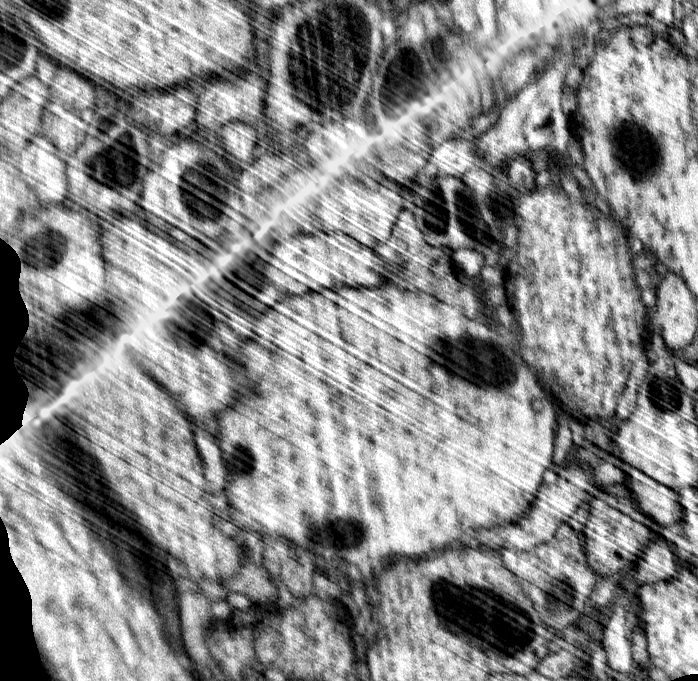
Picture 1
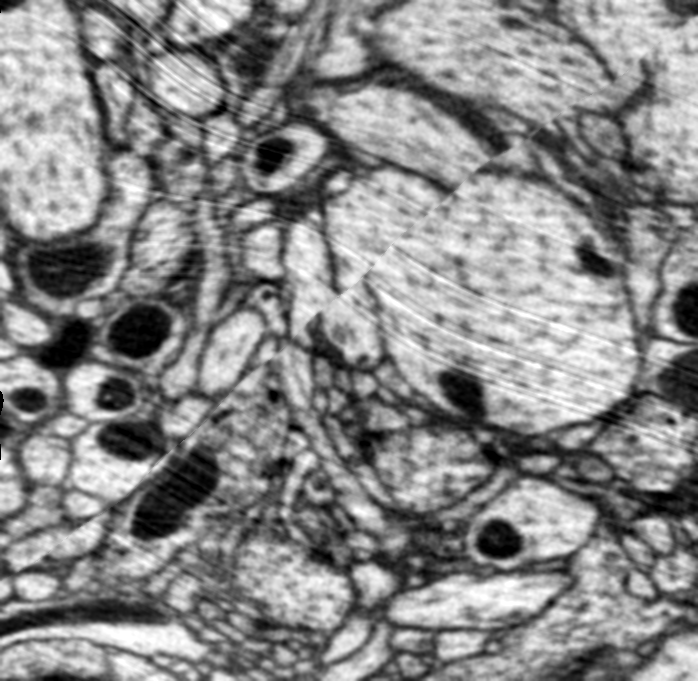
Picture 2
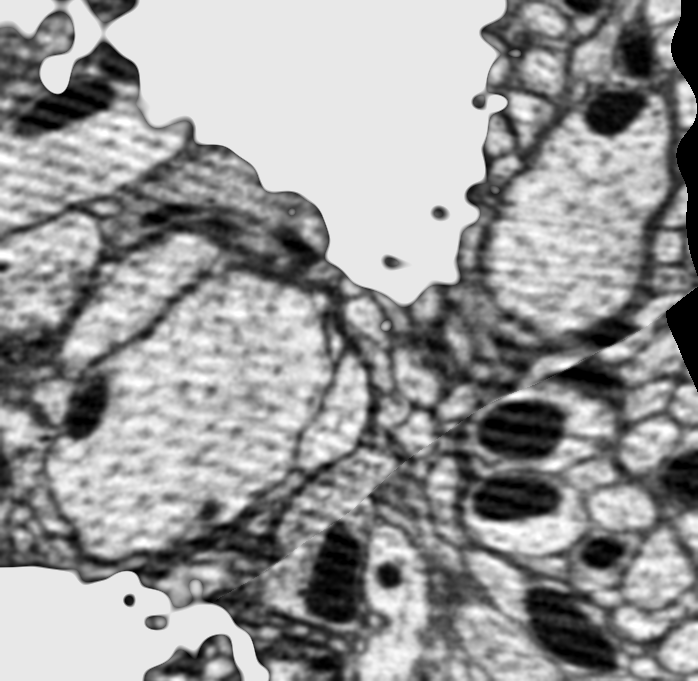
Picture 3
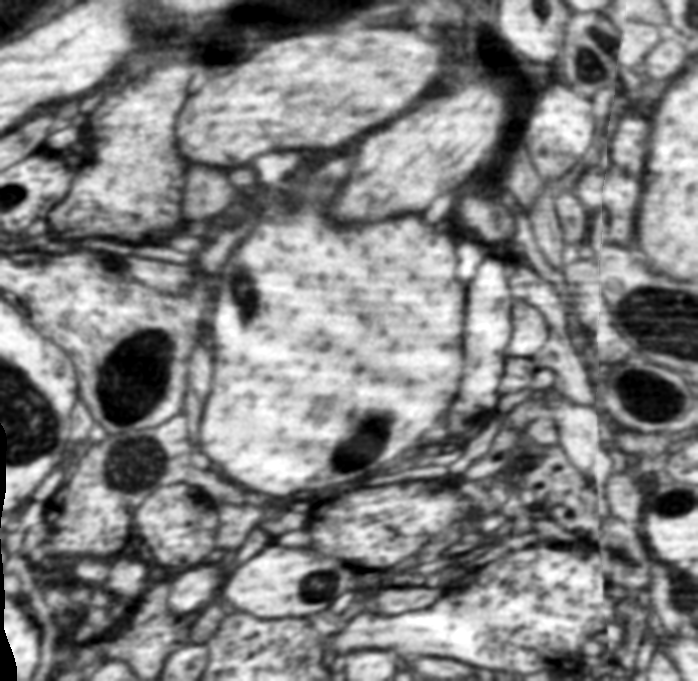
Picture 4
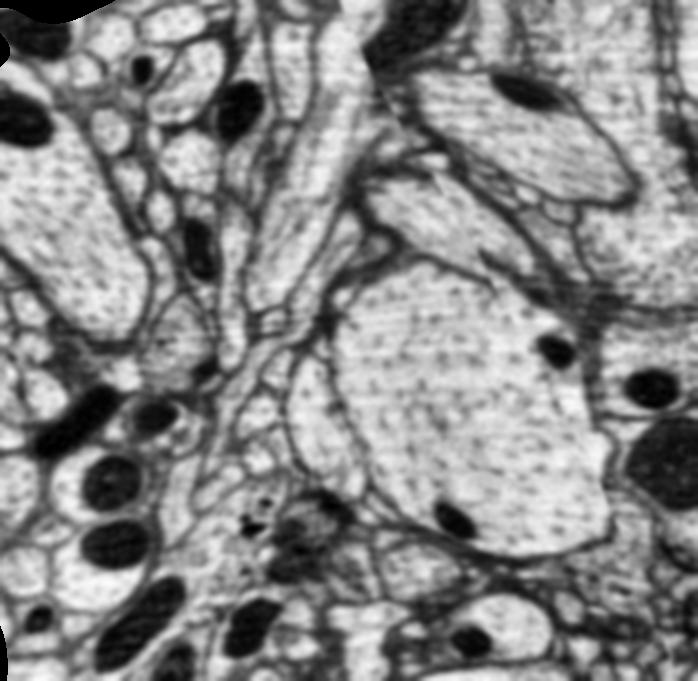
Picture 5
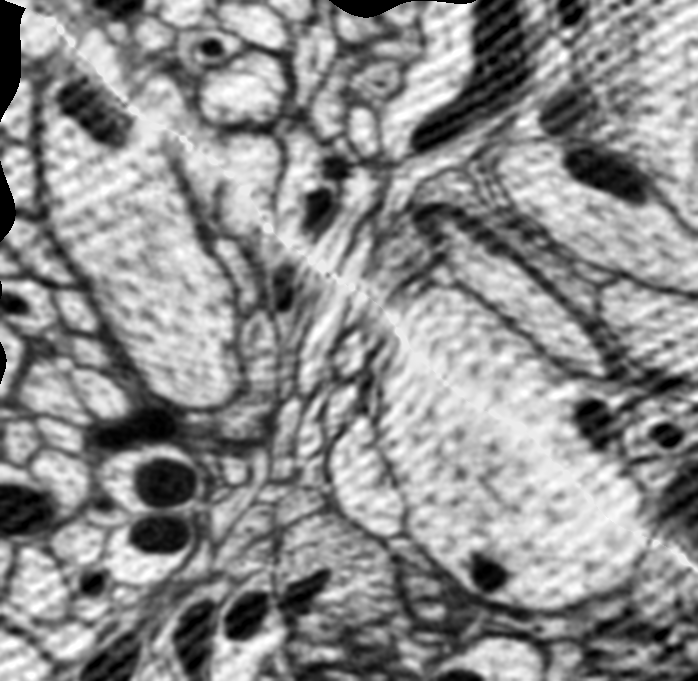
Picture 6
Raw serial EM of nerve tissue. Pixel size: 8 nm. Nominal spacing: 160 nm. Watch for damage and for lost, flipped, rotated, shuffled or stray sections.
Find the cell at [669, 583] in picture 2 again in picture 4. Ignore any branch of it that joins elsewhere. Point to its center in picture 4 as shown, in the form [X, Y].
[150, 632]

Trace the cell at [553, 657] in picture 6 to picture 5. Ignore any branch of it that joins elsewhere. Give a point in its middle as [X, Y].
[570, 609]

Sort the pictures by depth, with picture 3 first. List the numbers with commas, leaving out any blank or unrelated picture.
3, 6, 5, 2, 4, 1

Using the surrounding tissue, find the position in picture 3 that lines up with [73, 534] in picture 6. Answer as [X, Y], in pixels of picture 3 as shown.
[638, 505]

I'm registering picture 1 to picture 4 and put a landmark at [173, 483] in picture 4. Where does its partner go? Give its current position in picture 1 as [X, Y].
[568, 553]

